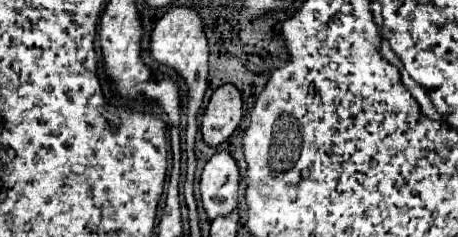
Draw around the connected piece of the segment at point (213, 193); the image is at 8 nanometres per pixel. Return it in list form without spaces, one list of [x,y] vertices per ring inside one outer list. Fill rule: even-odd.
[[[216,151],[200,177],[202,205],[212,221],[216,215],[228,215],[238,205],[240,169],[230,151]]]

